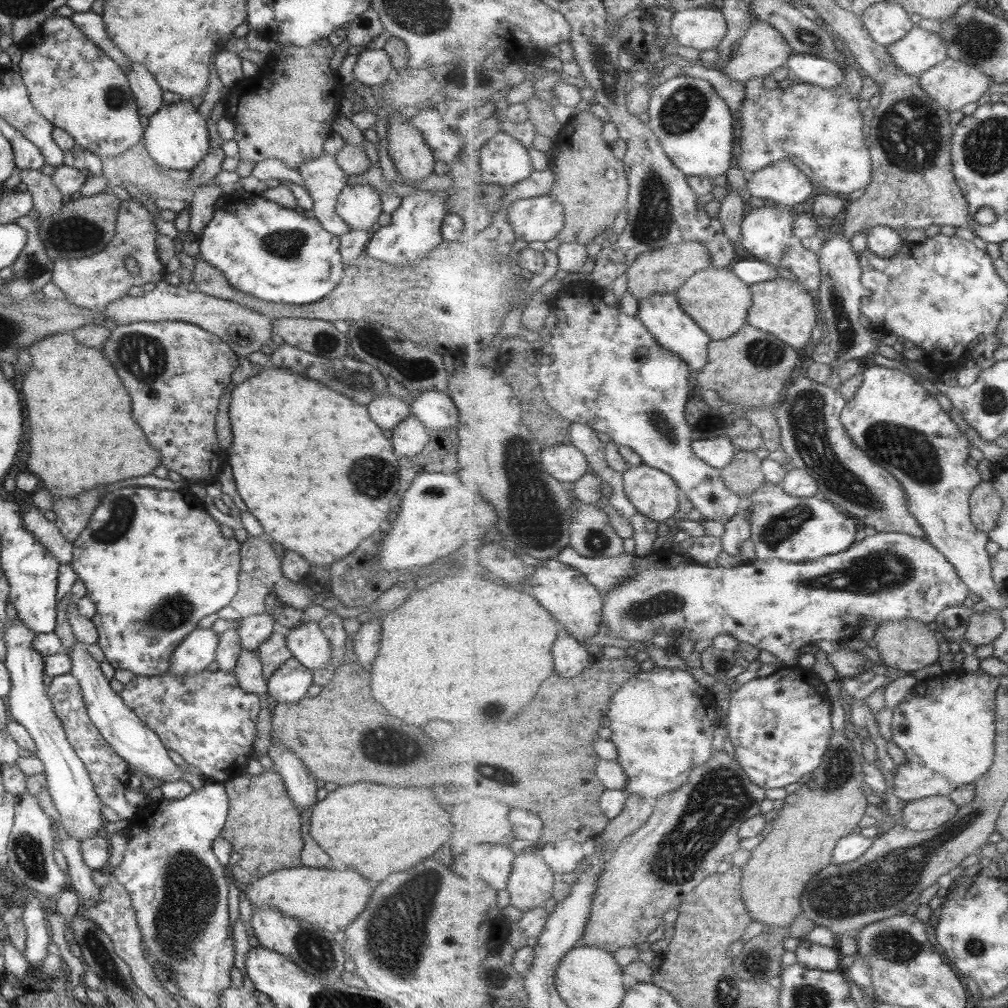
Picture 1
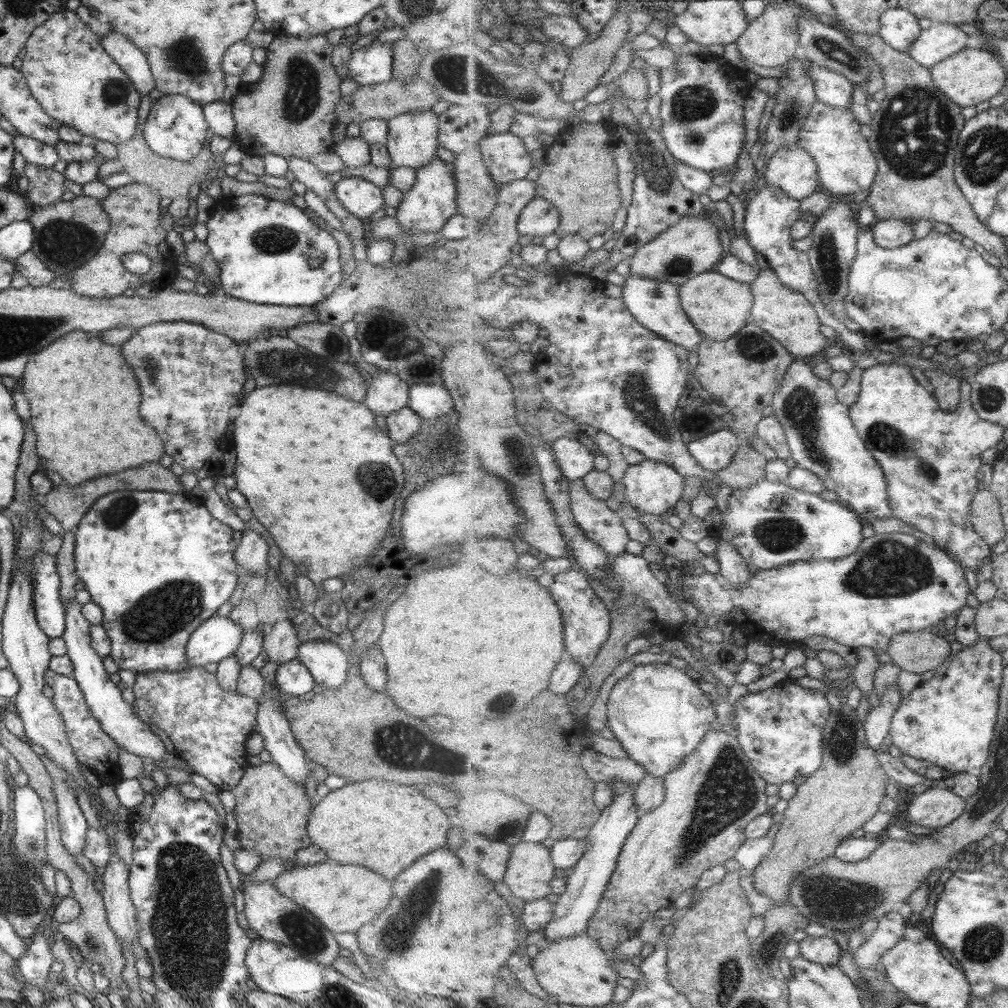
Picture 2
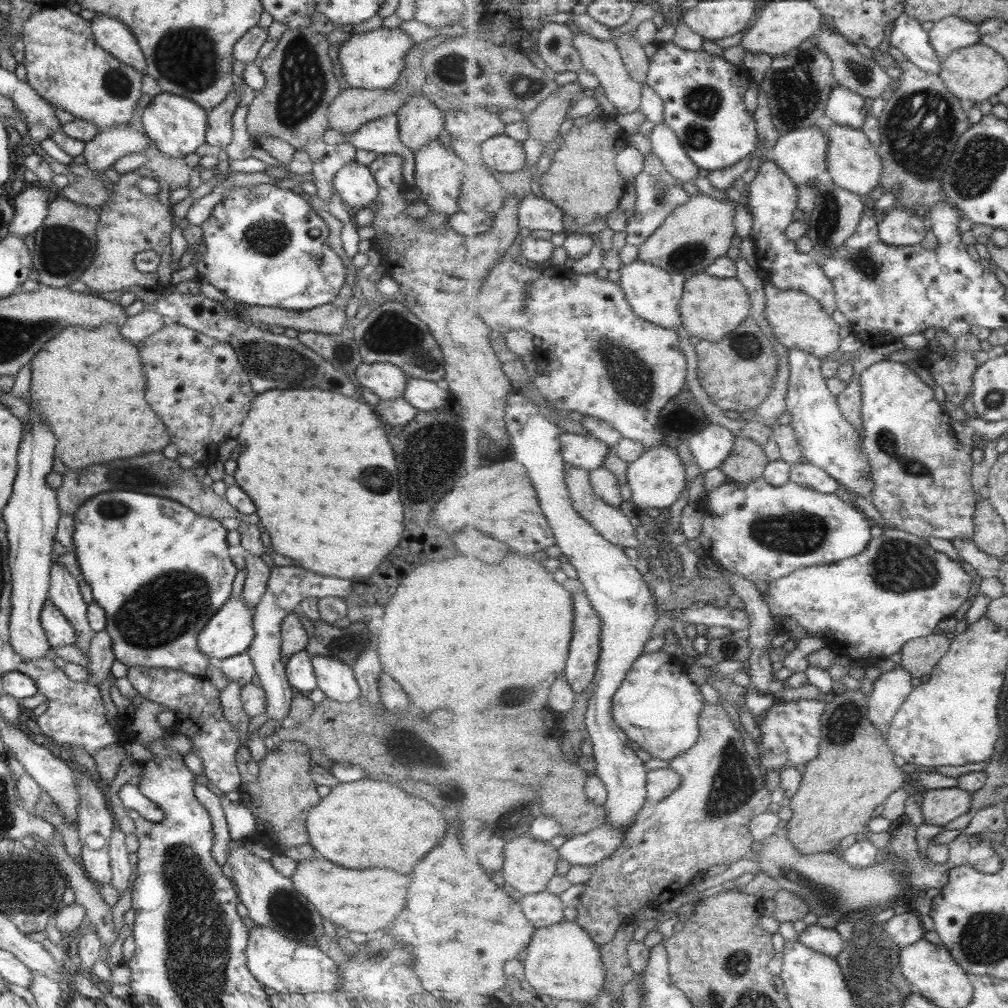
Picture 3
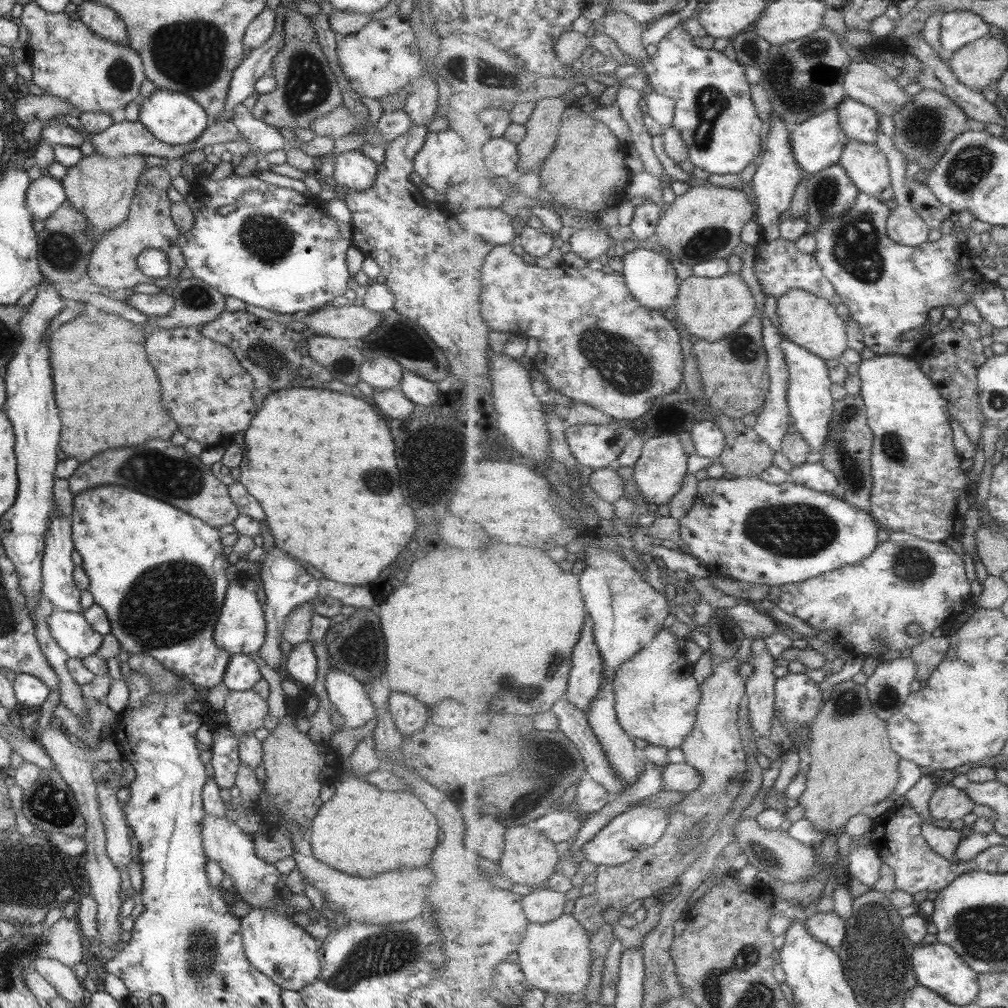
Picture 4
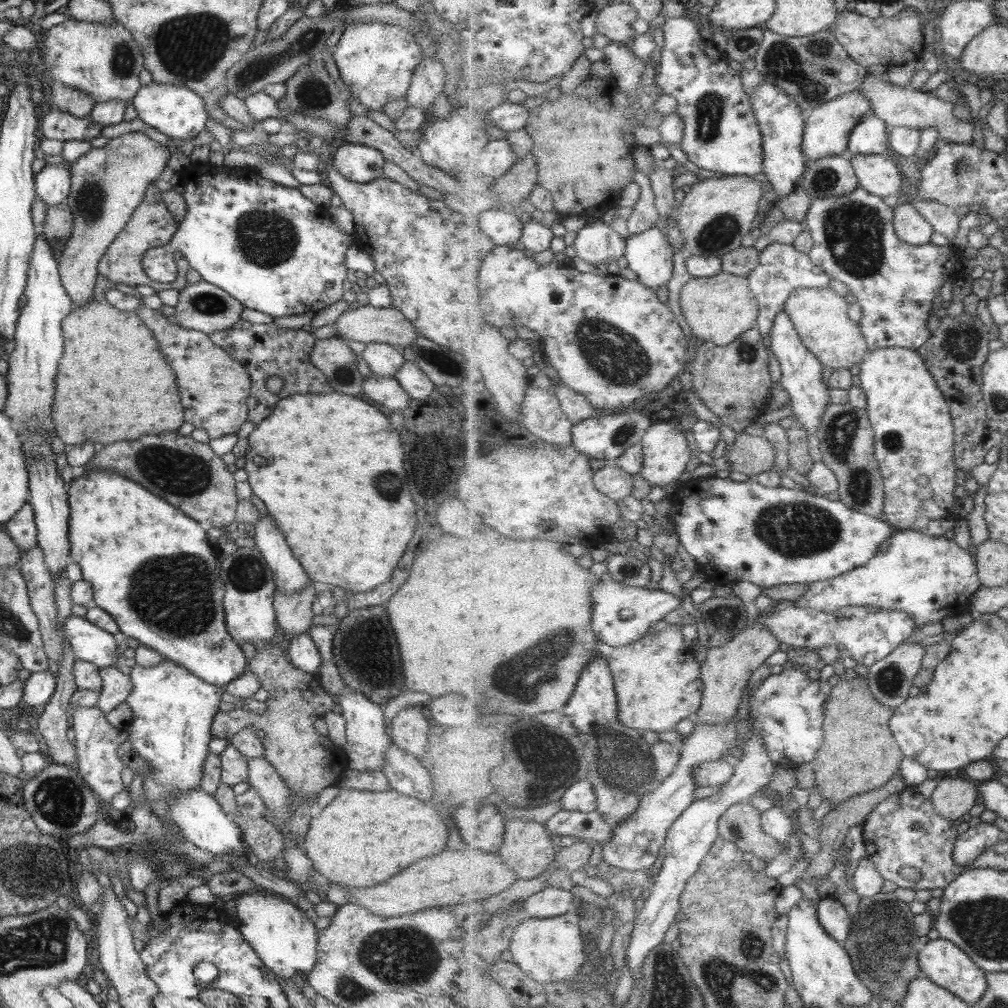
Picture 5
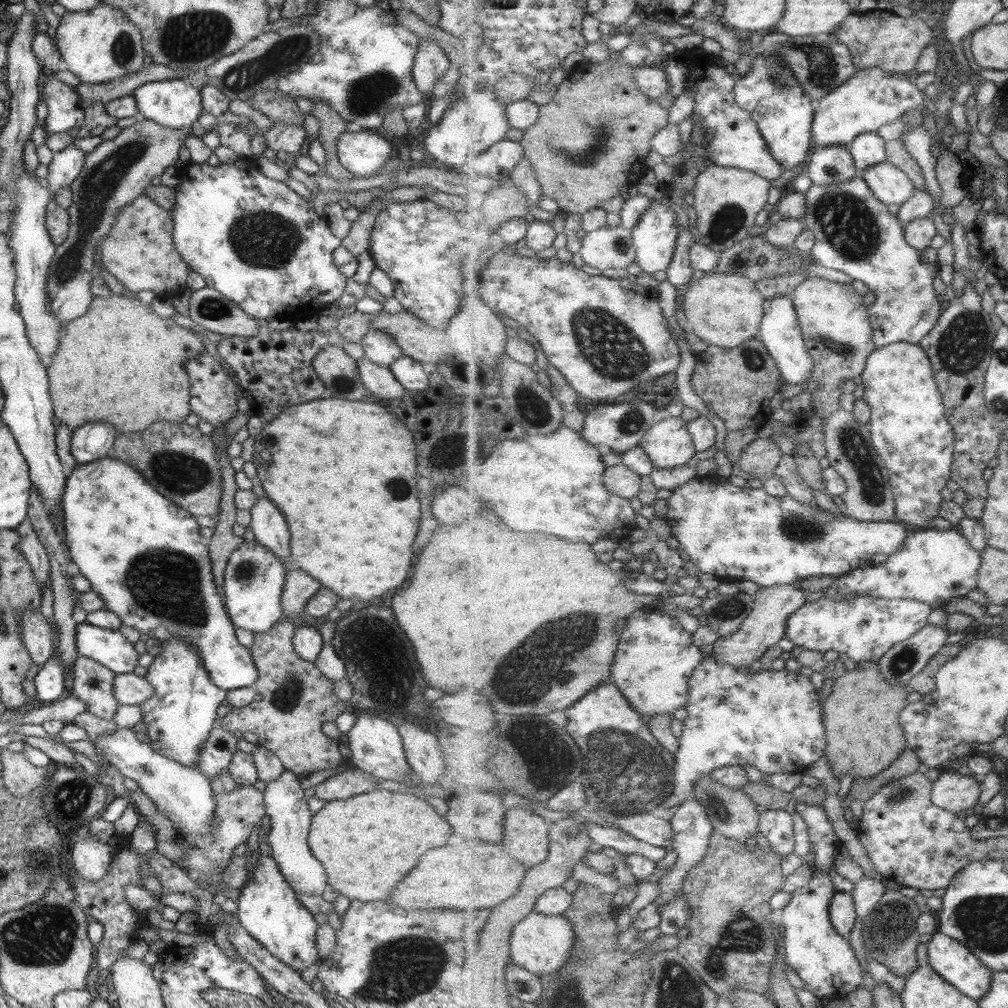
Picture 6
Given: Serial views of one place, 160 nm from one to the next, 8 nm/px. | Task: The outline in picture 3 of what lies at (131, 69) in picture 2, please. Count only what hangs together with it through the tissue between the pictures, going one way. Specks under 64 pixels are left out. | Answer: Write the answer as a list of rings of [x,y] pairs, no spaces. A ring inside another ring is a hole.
[[[96,14],[89,24],[95,45],[139,74],[146,74],[145,60],[138,42],[121,22]]]

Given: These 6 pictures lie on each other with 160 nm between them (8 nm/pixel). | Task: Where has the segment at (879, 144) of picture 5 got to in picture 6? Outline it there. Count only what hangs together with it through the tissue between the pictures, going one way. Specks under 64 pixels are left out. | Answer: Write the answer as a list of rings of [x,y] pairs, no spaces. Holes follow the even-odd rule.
[[[866,132],[848,146],[859,174],[870,166],[887,161],[886,141],[877,132]]]

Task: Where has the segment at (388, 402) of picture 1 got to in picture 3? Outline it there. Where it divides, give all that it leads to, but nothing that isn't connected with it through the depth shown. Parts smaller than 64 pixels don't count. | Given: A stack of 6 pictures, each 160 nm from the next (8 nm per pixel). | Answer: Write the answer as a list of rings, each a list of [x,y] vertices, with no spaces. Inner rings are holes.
[[[388,362],[359,363],[353,375],[363,388],[371,390],[380,401],[402,398],[406,387],[407,377],[400,368]]]

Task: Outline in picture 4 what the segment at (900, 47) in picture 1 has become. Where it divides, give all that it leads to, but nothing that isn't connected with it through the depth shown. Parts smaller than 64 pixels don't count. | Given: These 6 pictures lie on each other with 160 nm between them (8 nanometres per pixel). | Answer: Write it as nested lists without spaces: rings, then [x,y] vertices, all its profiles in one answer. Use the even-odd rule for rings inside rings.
[[[969,10],[945,13],[941,26],[941,44],[952,54],[989,35],[994,27],[977,13]]]

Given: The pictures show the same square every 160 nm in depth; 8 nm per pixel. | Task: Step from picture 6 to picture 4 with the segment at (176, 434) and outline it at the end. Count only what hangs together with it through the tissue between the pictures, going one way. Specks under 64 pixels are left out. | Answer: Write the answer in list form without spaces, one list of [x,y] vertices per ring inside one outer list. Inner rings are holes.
[[[149,440],[143,445],[129,446],[121,450],[105,450],[86,462],[79,463],[77,469],[66,480],[72,496],[96,486],[115,485],[141,492],[157,500],[189,513],[205,522],[211,528],[231,524],[240,513],[239,507],[227,495],[227,485],[205,467],[199,456],[194,457],[183,451],[183,446],[174,446],[171,440]]]

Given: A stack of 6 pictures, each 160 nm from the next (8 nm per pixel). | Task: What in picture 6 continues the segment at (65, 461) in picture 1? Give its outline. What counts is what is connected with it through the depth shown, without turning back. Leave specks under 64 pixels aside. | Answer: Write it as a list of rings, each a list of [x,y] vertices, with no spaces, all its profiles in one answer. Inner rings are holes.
[[[114,295],[107,297],[93,297],[89,308],[85,311],[83,316],[74,318],[72,321],[67,321],[60,327],[59,344],[57,350],[51,357],[51,362],[46,368],[46,375],[48,378],[48,394],[52,403],[52,415],[59,420],[60,425],[69,429],[69,433],[73,433],[79,426],[85,422],[107,422],[111,424],[117,434],[123,432],[142,432],[151,424],[160,421],[167,421],[173,425],[179,425],[185,421],[186,416],[189,416],[189,381],[187,373],[184,369],[186,360],[194,357],[196,354],[205,351],[201,343],[201,339],[193,335],[193,333],[180,325],[177,325],[170,318],[164,319],[156,315],[149,305],[144,305],[135,299],[128,299],[127,297]]]

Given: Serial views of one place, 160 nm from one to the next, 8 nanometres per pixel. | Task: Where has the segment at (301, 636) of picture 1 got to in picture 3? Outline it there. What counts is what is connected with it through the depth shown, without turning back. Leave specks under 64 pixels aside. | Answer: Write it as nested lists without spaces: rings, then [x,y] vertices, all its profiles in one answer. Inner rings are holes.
[[[311,655],[316,688],[331,700],[349,702],[360,694],[352,667],[342,660],[330,656]]]

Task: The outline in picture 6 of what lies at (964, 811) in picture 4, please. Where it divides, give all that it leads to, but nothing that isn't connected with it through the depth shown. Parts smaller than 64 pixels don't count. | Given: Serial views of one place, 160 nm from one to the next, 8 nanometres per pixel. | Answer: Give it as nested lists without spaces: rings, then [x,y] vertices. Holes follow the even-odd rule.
[[[946,772],[934,782],[932,790],[933,804],[949,809],[958,815],[964,810],[973,809],[981,796],[981,778],[964,776],[955,772]]]

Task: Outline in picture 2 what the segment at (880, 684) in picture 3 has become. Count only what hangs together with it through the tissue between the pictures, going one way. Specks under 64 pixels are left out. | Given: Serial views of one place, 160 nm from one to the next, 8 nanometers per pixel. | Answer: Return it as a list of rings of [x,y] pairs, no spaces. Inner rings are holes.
[[[897,685],[889,687],[885,696],[881,696],[877,707],[868,711],[864,722],[865,736],[871,748],[883,749],[889,742],[892,720],[901,704],[901,692]]]

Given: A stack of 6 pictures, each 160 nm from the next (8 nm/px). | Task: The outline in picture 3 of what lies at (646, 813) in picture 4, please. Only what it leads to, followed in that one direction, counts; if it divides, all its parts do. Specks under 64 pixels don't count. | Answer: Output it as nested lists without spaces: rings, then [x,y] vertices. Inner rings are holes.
[[[604,824],[591,832],[575,835],[559,847],[560,858],[570,865],[593,866],[607,860],[624,842],[630,826]]]

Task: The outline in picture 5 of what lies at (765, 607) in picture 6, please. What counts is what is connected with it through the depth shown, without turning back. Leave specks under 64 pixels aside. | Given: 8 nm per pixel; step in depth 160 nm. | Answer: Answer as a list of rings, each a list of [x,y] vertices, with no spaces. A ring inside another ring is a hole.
[[[773,600],[773,611],[767,613],[759,612],[757,619],[749,629],[737,634],[731,642],[720,647],[710,647],[707,651],[705,661],[701,667],[701,681],[703,681],[702,705],[694,715],[696,724],[719,724],[728,726],[737,716],[737,710],[743,702],[743,690],[747,682],[751,680],[751,674],[765,665],[765,660],[779,650],[781,641],[764,624],[758,622],[761,615],[774,613],[783,609],[787,602],[785,600]]]

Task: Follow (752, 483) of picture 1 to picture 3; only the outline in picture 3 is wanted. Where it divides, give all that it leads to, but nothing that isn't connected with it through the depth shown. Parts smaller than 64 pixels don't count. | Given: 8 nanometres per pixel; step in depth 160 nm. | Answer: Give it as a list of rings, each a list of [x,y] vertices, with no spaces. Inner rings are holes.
[[[745,436],[735,437],[732,454],[725,460],[720,469],[731,481],[751,483],[757,478],[764,477],[765,470],[770,464],[761,445]]]

